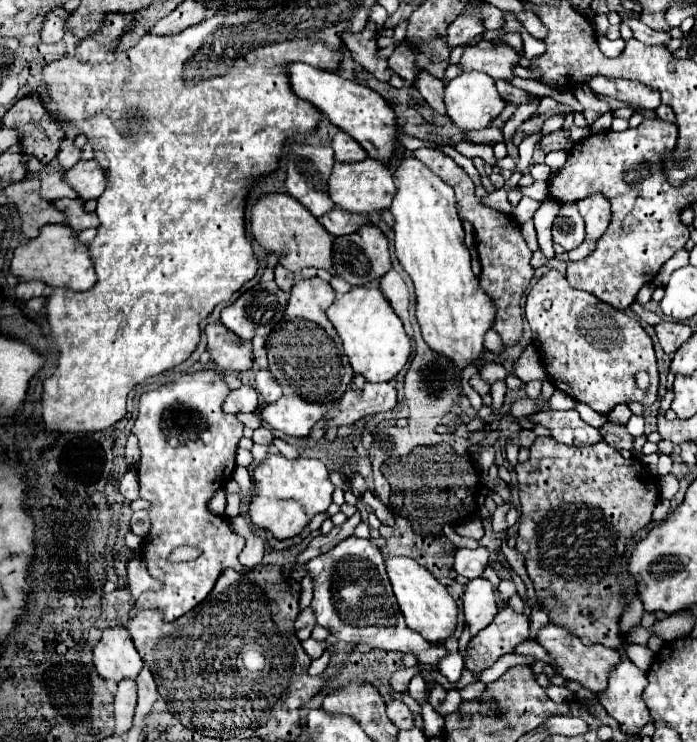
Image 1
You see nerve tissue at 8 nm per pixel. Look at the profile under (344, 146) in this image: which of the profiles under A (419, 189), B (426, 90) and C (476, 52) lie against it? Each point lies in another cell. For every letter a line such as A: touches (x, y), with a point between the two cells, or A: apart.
A: apart
B: apart
C: apart

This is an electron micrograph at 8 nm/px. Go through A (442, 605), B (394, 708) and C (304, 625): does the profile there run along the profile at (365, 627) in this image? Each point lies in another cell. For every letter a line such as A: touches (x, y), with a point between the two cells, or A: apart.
A: touches (399, 606)
B: apart
C: touches (313, 614)

